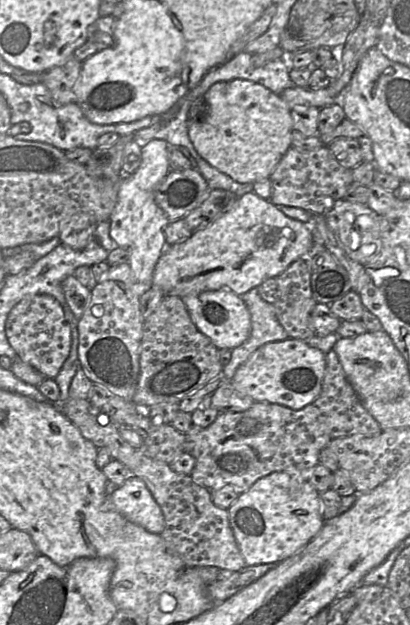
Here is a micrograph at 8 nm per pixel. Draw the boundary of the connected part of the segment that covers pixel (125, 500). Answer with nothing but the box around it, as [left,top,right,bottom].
[108,475,164,534]

